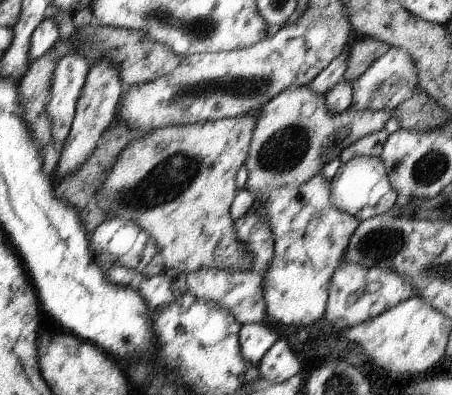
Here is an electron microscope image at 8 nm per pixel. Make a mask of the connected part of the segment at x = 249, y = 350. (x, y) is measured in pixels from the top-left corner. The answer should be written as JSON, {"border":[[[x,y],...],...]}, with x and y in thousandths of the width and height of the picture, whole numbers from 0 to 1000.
{"border":[[[580,818],[538,823],[529,841],[529,868],[535,873],[531,889],[540,914],[571,929],[575,909],[593,894],[593,884],[615,861],[617,853],[611,841],[584,828]]]}

